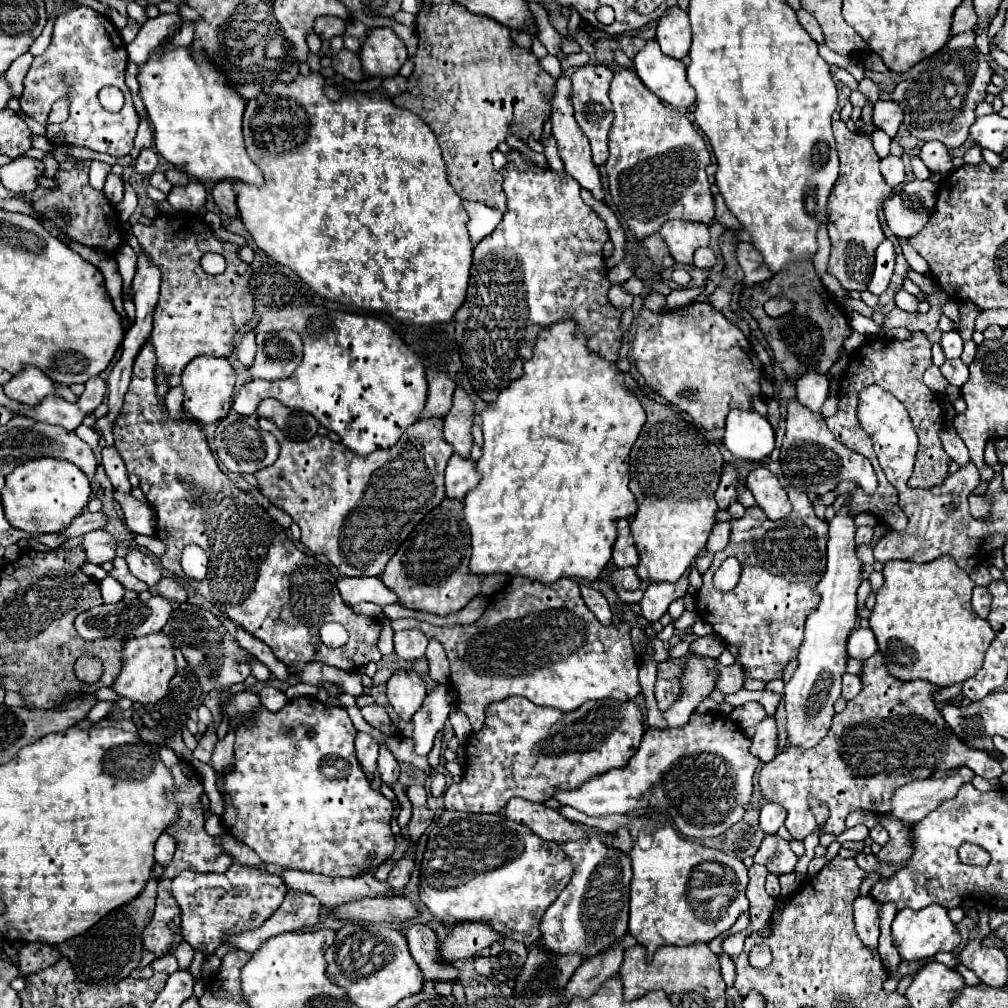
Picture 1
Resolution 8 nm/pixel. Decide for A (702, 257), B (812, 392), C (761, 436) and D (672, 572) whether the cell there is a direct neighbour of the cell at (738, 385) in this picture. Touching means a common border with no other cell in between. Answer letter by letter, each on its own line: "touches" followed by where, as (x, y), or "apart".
A: apart
B: apart
C: touches (726, 416)
D: touches (688, 418)

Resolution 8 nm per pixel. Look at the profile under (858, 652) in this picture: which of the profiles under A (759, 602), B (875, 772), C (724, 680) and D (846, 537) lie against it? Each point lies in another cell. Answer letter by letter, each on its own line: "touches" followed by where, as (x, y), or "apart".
A: apart
B: touches (870, 656)
C: apart
D: touches (846, 643)

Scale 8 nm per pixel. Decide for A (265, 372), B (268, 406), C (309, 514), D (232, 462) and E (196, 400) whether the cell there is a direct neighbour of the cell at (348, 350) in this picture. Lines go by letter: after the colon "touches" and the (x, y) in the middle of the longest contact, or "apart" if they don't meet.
A: touches (302, 352)
B: touches (288, 407)
C: touches (380, 448)
D: touches (243, 414)
E: touches (231, 402)

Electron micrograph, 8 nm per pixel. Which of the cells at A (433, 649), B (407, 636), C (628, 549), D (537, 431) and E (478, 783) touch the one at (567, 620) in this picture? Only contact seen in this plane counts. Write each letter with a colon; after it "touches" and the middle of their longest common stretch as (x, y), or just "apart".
A: touches (446, 655)
B: touches (417, 628)
C: apart
D: touches (542, 580)
E: touches (549, 706)

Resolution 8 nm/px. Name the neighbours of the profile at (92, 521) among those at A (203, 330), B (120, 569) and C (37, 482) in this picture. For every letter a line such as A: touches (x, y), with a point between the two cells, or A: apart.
A: apart
B: apart
C: touches (72, 520)

